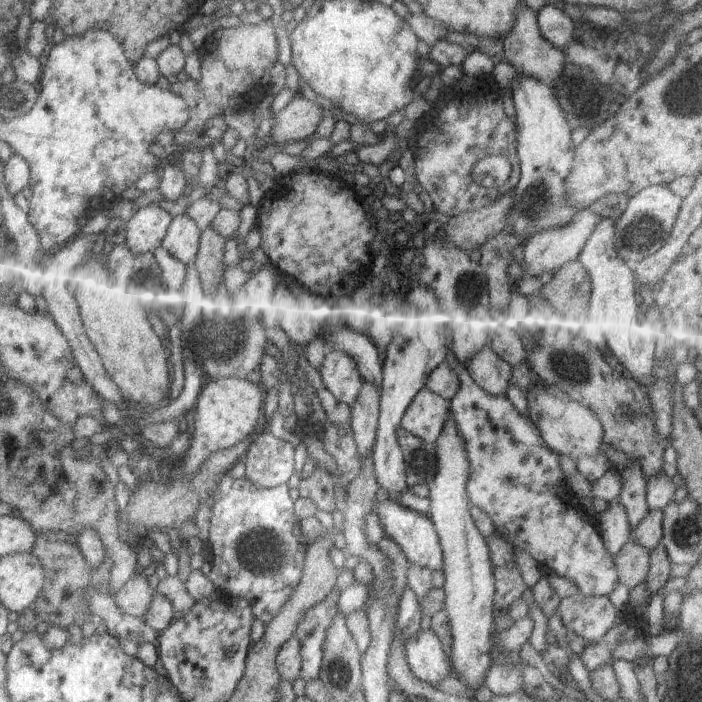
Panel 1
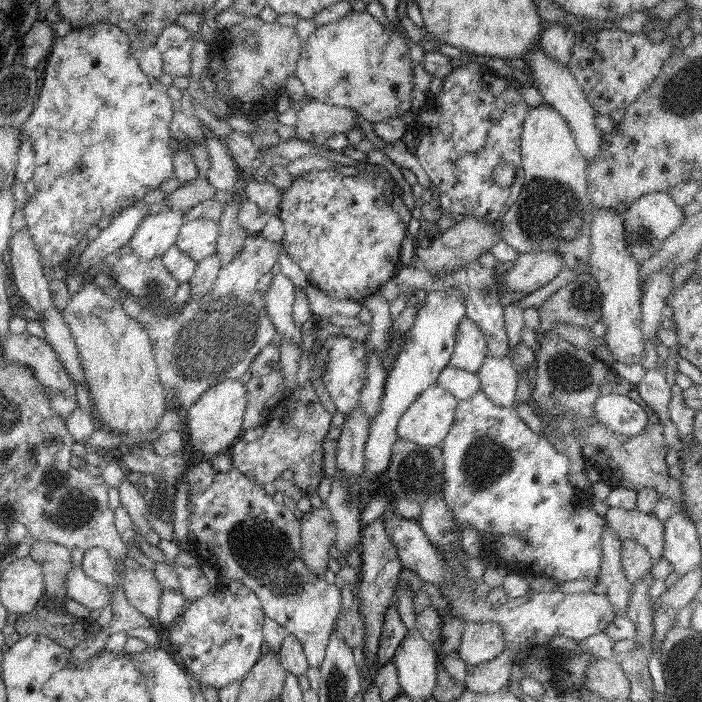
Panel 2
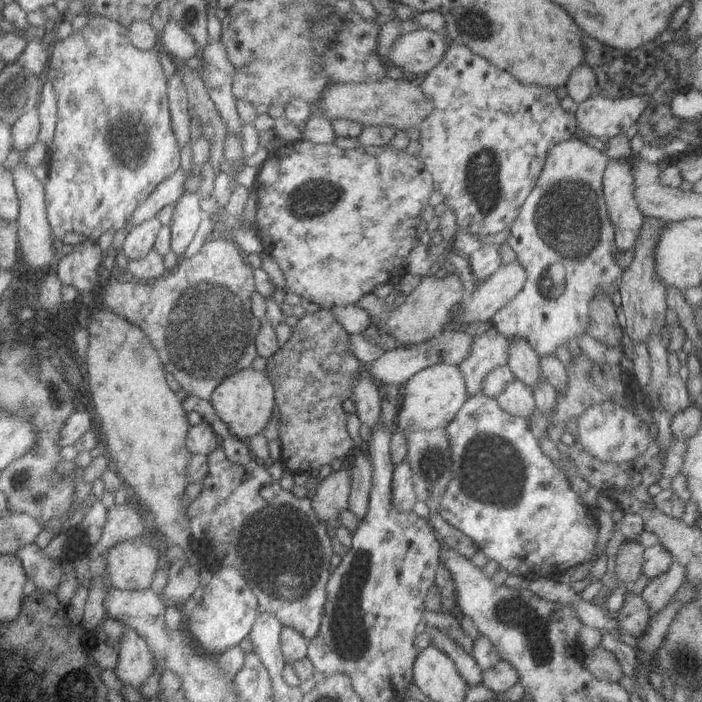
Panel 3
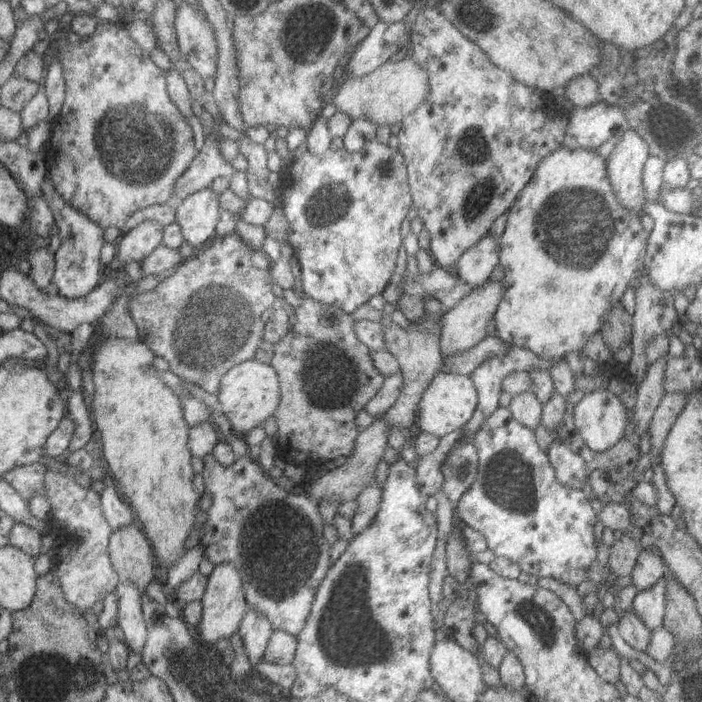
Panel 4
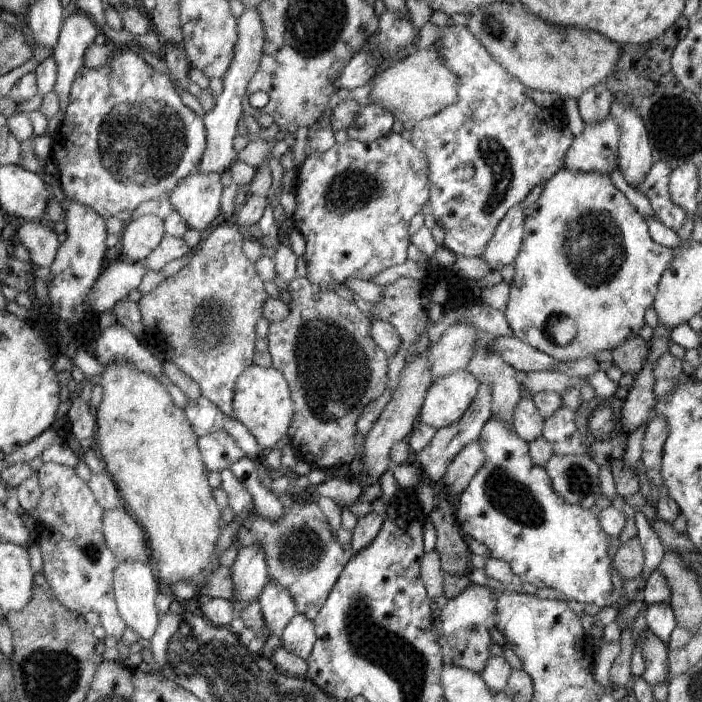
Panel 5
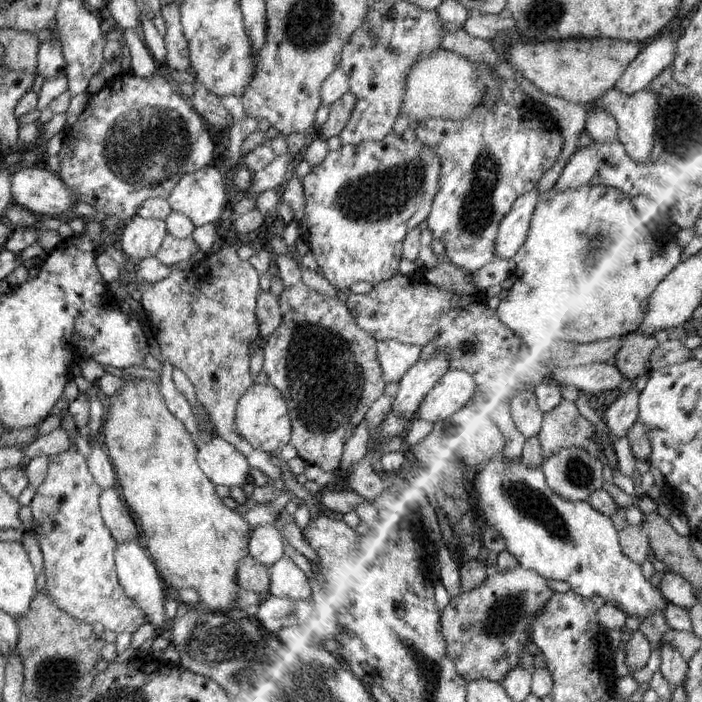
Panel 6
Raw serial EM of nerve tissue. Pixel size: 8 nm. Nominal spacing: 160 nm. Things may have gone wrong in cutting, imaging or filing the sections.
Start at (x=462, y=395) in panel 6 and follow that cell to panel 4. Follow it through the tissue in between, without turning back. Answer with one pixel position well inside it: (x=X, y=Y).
(x=449, y=403)

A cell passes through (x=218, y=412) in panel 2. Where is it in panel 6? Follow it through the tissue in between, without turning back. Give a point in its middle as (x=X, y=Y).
(x=263, y=420)

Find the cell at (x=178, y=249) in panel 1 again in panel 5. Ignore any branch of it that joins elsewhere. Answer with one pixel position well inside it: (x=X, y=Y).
(x=197, y=199)

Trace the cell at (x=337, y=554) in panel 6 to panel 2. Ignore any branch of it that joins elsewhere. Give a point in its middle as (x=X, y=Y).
(x=245, y=535)

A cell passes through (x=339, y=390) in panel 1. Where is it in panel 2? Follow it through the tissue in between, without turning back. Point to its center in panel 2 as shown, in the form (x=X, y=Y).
(x=345, y=373)

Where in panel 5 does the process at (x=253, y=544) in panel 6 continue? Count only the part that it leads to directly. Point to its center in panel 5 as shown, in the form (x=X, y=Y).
(x=250, y=573)

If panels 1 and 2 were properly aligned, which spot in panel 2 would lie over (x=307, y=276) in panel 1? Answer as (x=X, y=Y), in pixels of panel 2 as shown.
(x=325, y=274)

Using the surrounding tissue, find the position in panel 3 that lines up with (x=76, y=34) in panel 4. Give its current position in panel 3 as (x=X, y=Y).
(x=75, y=35)

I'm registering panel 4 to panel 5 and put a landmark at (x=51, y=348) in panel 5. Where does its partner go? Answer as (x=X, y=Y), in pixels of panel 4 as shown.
(x=53, y=356)

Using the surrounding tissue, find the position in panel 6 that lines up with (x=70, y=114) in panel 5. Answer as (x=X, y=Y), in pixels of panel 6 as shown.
(x=73, y=121)

